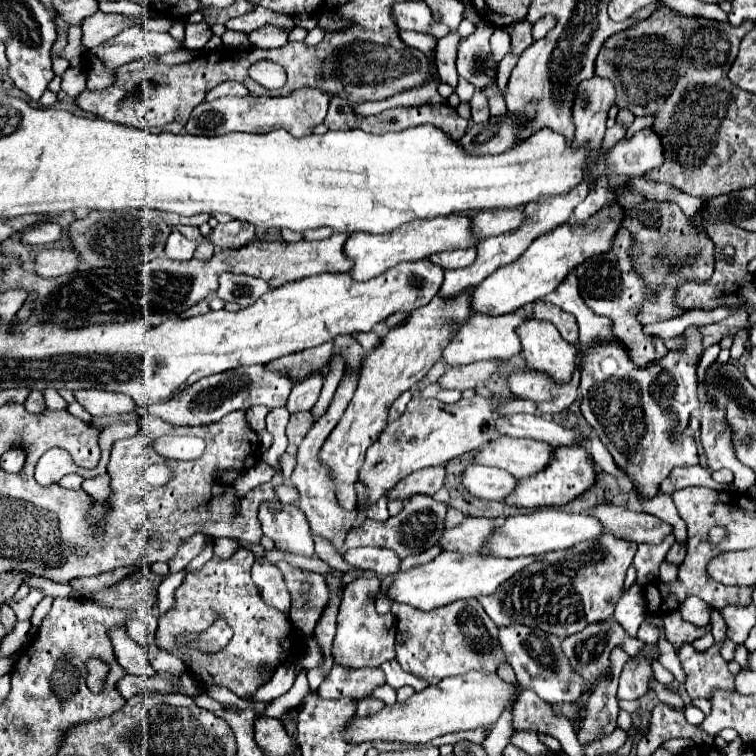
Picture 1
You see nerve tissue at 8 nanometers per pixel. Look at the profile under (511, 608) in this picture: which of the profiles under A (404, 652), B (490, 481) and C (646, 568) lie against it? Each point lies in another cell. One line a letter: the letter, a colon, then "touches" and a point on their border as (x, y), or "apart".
A: touches (486, 613)
B: apart
C: touches (634, 554)

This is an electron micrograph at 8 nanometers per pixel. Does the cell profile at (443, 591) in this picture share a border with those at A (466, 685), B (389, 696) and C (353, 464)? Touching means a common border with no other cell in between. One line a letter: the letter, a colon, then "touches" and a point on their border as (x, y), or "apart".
A: apart
B: apart
C: apart

